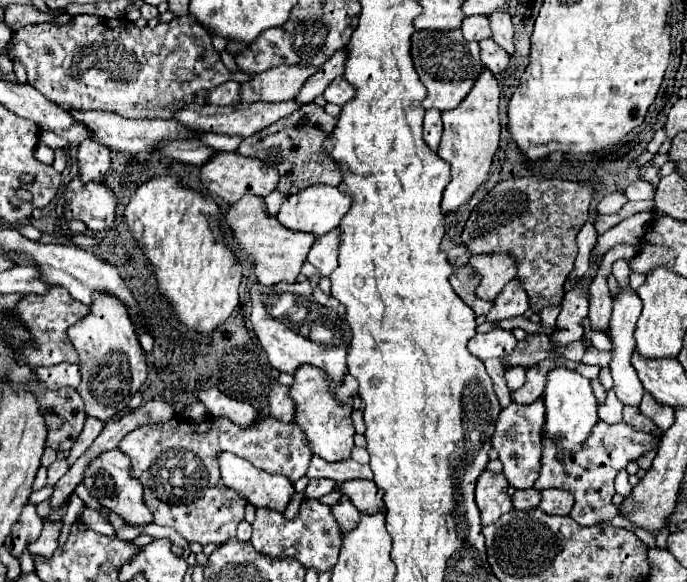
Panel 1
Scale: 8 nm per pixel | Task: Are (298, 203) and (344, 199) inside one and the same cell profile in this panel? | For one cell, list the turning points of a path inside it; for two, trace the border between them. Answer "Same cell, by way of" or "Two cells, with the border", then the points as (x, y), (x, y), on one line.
Same cell, by way of (321, 211)

